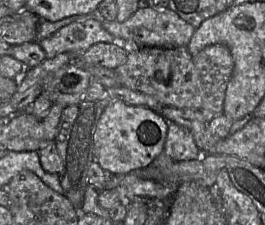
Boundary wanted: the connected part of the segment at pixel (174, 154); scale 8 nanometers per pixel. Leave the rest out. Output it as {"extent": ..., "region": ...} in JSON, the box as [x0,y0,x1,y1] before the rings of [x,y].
{"extent":[164,120,202,162],"region":[[[165,120],[168,126],[164,152],[174,162],[196,160],[202,158],[190,131],[172,121]]]}

